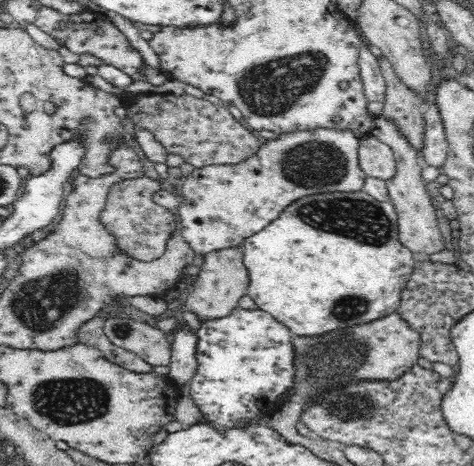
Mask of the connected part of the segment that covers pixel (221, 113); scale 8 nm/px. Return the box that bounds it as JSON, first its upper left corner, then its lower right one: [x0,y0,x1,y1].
[84,74,262,170]

